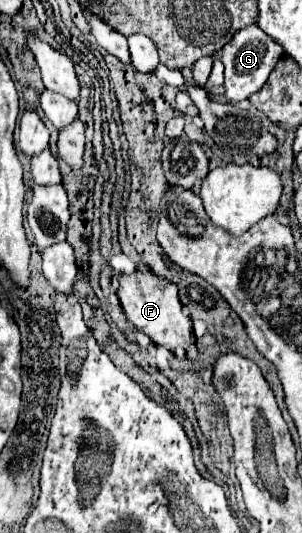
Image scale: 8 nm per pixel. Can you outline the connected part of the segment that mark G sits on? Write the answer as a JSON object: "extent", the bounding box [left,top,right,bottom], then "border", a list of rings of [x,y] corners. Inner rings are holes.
{"extent":[222,25,284,101],"border":[[[250,25],[250,29],[242,29],[238,31],[230,45],[226,45],[222,49],[222,63],[226,65],[224,71],[224,97],[228,101],[244,101],[248,99],[252,93],[256,93],[268,79],[268,75],[272,73],[274,65],[284,57],[282,53],[282,45],[274,45],[274,41],[270,41],[270,37],[266,37],[266,33],[262,33],[262,29],[258,29],[258,25]]]}

